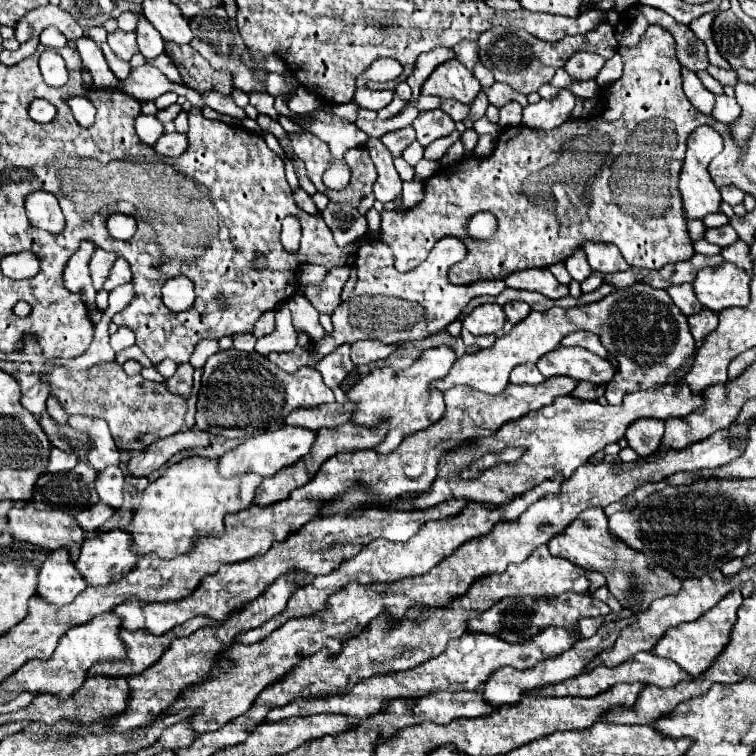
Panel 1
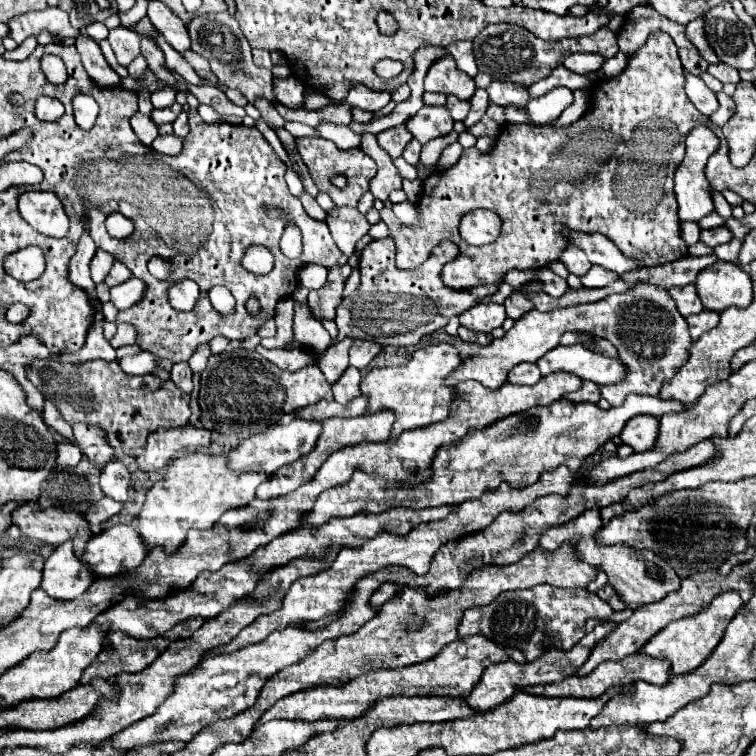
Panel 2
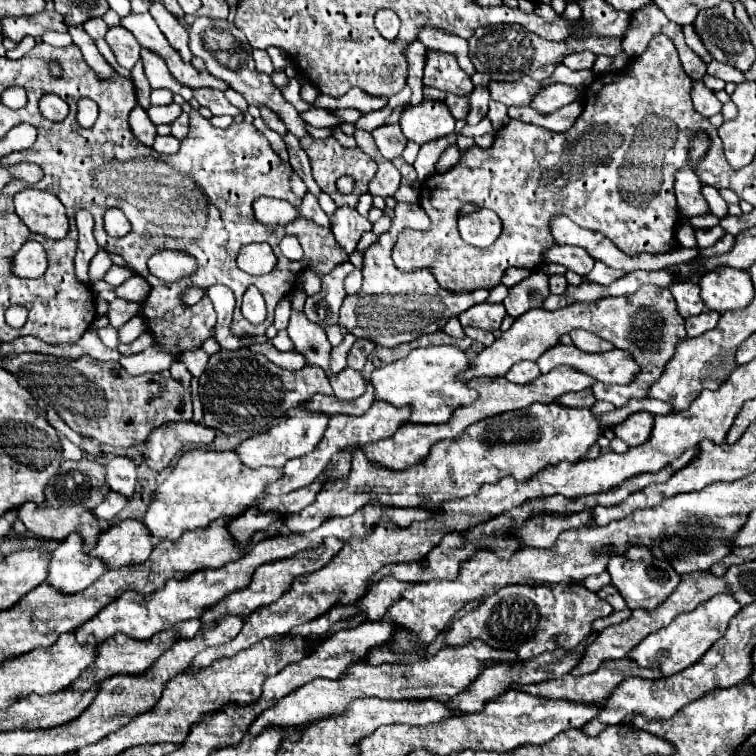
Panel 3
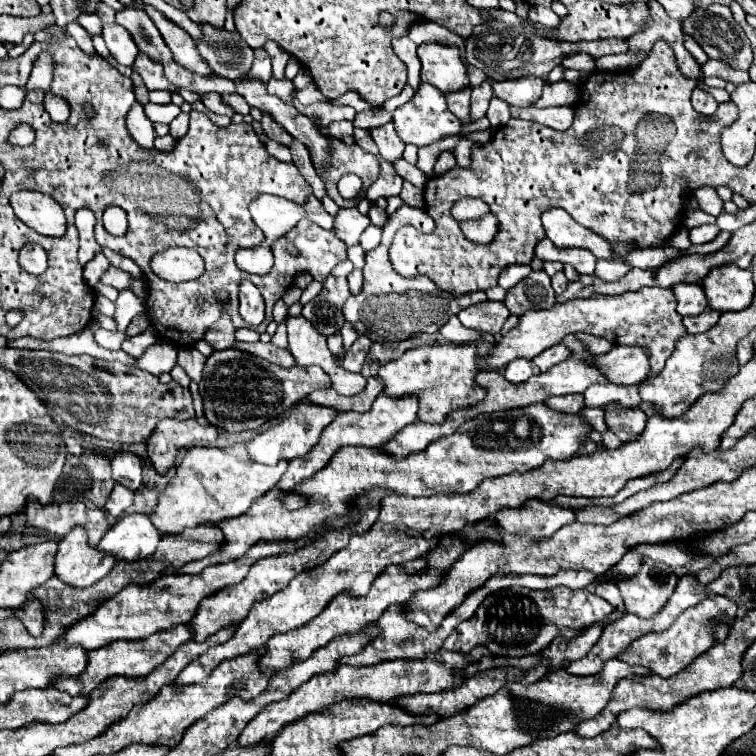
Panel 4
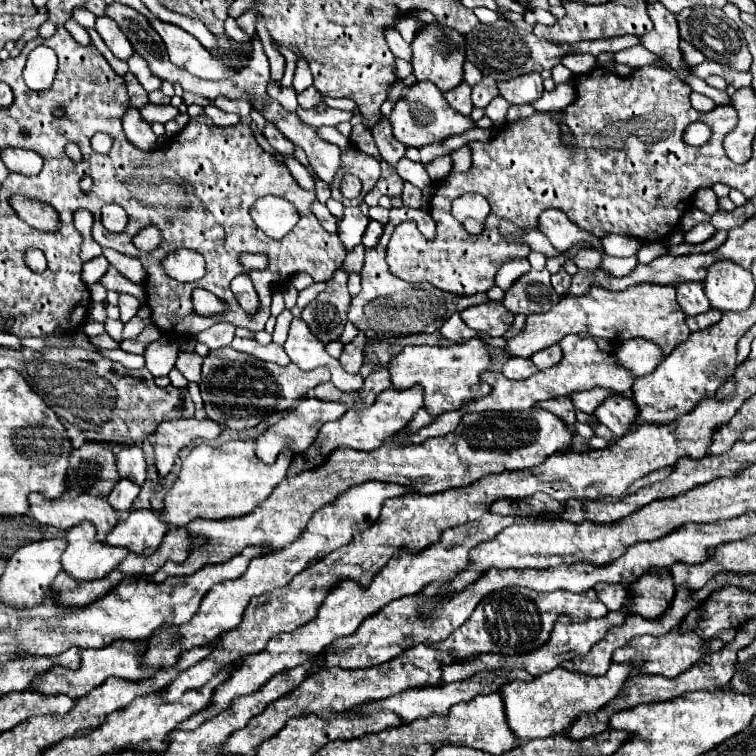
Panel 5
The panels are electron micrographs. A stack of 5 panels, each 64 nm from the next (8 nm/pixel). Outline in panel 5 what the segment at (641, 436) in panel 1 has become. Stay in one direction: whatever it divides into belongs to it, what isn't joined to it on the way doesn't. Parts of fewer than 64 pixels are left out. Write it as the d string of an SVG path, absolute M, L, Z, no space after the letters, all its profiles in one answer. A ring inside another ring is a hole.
M612 394L594 410L594 416L606 424L616 438L620 438L630 430L630 424L636 418L636 406L630 398Z

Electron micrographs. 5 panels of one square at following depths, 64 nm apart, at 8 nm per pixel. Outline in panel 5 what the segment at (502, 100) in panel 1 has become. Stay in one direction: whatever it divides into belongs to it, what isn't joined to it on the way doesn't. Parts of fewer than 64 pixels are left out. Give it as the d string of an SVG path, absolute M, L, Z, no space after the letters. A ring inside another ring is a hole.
M530 72L506 82L498 82L498 88L500 88L500 94L512 104L532 104L544 92L542 76L538 72Z

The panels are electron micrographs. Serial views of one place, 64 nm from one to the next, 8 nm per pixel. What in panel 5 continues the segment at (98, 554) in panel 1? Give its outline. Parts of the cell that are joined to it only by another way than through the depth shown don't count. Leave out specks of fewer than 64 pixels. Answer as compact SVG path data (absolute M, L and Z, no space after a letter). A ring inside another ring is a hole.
M130 510L108 534L106 544L124 546L138 554L152 554L162 544L170 526L160 520L158 510Z

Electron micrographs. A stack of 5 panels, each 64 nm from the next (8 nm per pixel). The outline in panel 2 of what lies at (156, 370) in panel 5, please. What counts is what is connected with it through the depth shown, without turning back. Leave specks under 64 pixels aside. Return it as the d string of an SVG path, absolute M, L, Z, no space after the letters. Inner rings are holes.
M142 350L142 352L136 354L136 356L122 358L122 360L120 360L120 368L122 368L126 374L140 376L140 374L148 374L148 372L156 370L156 368L158 368L158 362L160 362L158 356Z

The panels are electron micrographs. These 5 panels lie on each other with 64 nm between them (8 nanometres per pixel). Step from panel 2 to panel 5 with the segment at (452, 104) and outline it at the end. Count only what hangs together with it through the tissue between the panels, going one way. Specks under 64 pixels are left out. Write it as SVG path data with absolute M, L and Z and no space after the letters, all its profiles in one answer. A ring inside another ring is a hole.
M462 82L462 84L458 84L456 88L444 92L444 98L446 98L446 102L448 102L452 108L456 108L460 114L466 114L466 116L468 116L468 114L472 112L470 86L468 86L466 82Z

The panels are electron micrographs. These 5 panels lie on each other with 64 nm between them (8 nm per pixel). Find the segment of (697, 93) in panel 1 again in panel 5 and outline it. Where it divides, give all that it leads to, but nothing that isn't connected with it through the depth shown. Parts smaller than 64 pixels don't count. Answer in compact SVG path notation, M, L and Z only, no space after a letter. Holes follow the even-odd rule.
M696 92L690 94L690 100L692 100L692 106L700 112L710 112L712 108L716 108L716 104L708 96L702 96L702 94L696 94Z

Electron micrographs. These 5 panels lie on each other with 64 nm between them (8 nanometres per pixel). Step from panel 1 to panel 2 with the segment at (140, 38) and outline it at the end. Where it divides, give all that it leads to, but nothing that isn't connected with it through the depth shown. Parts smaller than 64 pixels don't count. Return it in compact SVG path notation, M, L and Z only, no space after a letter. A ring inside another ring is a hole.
M142 38L140 41L141 54L148 62L148 70L152 70L152 74L156 76L156 80L164 80L164 82L172 82L176 86L176 90L182 90L187 93L187 87L184 84L178 84L174 80L174 76L164 68L164 54L160 52L160 48L150 42L150 38Z

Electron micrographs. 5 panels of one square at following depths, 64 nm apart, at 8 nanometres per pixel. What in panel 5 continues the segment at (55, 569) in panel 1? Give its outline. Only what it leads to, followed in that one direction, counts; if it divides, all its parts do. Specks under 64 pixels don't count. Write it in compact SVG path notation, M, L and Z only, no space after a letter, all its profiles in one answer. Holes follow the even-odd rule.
M80 522L66 532L68 548L62 554L62 566L74 578L94 580L114 570L130 552L126 548L108 548L98 540L92 522Z

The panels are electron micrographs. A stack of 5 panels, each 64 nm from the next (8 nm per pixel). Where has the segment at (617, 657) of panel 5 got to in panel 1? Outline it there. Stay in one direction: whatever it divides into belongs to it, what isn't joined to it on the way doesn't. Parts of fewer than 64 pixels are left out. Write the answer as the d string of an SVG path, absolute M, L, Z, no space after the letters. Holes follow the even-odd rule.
M738 590L730 592L716 604L716 608L712 608L712 612L706 612L704 616L700 616L700 620L694 620L692 624L680 624L680 628L668 628L664 638L656 642L656 646L652 648L652 654L660 658L670 658L690 676L698 676L700 672L704 672L704 668L708 668L708 664L714 662L714 658L726 646L730 638L730 628L736 622L736 612L740 604L742 604L742 594Z

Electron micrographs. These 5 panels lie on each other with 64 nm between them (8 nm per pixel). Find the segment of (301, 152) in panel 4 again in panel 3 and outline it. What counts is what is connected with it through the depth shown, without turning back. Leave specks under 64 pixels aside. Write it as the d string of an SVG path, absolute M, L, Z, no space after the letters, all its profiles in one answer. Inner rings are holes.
M288 134L286 136L286 148L288 148L288 154L290 154L290 164L294 168L294 172L304 180L304 184L308 186L308 192L312 192L314 196L320 196L322 190L320 186L316 184L314 176L312 176L312 168L310 168L310 160L308 160L308 154L304 152L300 140L296 140L296 136Z

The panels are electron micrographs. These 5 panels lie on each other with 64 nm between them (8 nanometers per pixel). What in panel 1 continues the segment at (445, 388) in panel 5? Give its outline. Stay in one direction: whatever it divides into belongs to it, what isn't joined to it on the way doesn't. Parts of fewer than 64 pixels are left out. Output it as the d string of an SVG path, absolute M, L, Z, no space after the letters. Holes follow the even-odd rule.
M448 346L428 348L420 354L420 358L410 368L398 370L398 372L392 368L374 368L368 376L360 378L360 382L348 392L348 400L358 404L352 416L354 424L376 426L382 420L390 422L388 436L384 438L382 444L376 446L380 454L396 450L404 436L414 434L422 428L428 428L430 424L438 422L444 416L444 394L432 388L432 382L438 378L444 378L450 372L454 360L456 360L456 354Z

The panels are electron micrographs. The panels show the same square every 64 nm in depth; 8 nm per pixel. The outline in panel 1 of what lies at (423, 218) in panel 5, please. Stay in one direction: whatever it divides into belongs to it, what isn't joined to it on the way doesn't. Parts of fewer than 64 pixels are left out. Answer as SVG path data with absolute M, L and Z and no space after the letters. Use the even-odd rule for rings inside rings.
M446 236L435 244L422 266L414 272L396 272L392 264L392 248L382 240L366 240L356 252L356 270L358 284L348 300L344 300L332 314L334 332L328 334L320 344L314 344L312 352L302 352L296 346L292 352L272 352L268 360L272 360L278 368L286 372L296 372L302 366L314 366L322 356L338 348L340 344L356 342L356 340L378 340L384 344L404 344L426 338L428 334L436 334L446 328L452 320L462 316L462 310L476 296L500 294L506 284L504 282L476 282L470 286L454 286L448 282L446 272L450 264L460 262L466 256L466 248L459 238Z

